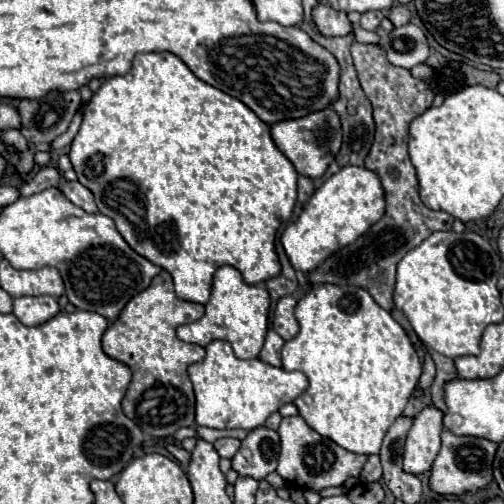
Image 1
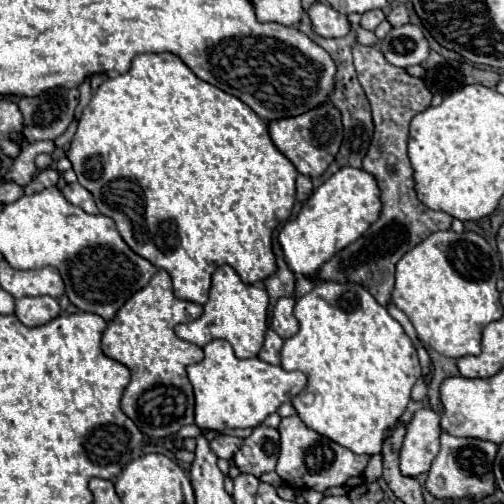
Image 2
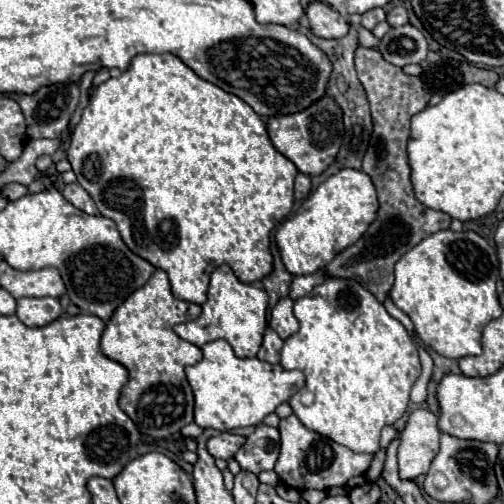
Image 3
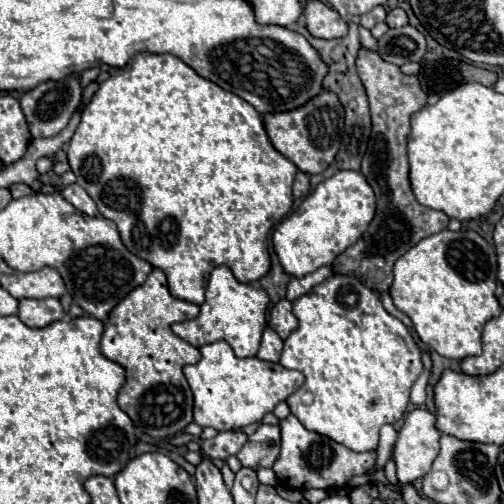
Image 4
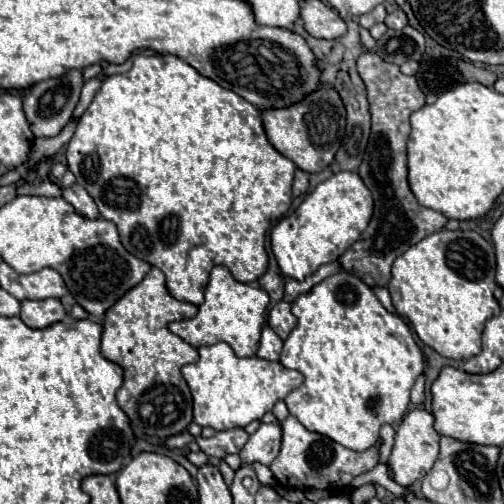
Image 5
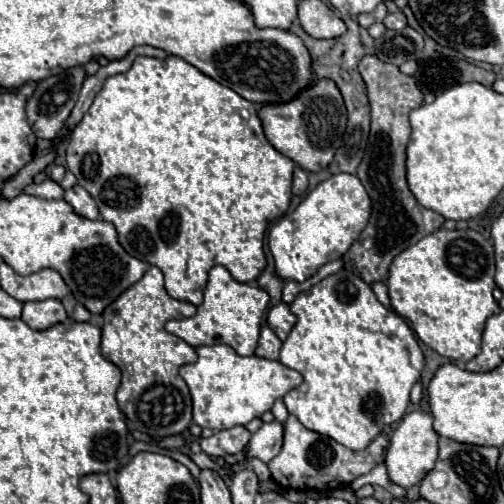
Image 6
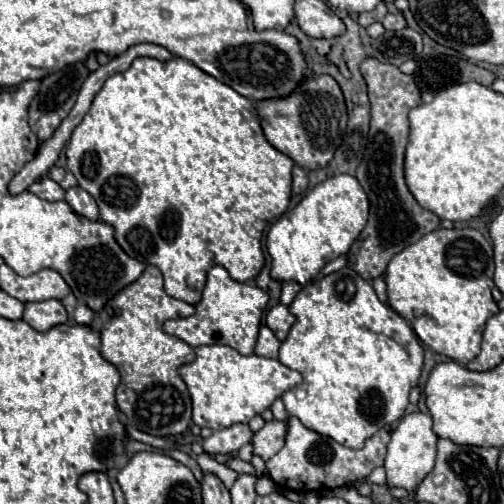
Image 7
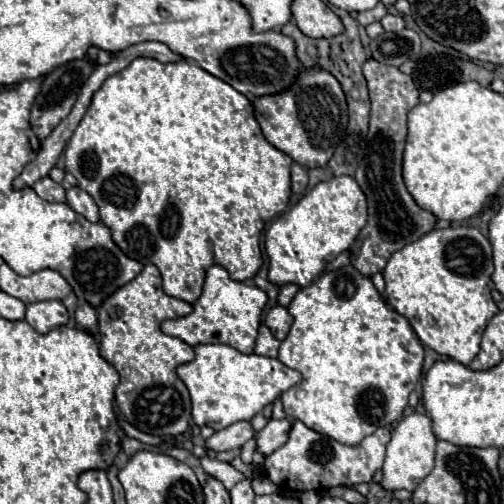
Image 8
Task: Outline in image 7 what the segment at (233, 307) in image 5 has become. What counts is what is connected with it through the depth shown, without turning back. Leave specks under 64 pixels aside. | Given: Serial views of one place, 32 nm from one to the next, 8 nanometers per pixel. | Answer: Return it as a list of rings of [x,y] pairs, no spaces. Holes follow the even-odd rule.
[[[212,266],[208,272],[208,282],[202,292],[202,300],[196,304],[196,312],[188,318],[166,320],[164,332],[184,340],[190,346],[204,346],[204,344],[226,344],[238,350],[242,356],[254,352],[260,320],[268,306],[268,294],[246,282],[236,282],[230,278],[228,270],[222,266]]]

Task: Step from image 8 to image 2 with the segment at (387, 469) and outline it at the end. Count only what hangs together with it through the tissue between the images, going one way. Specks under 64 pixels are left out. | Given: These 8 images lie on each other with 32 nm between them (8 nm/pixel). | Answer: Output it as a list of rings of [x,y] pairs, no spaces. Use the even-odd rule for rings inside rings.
[[[422,408],[410,420],[400,450],[400,470],[404,476],[428,472],[440,450],[440,414],[432,408]]]

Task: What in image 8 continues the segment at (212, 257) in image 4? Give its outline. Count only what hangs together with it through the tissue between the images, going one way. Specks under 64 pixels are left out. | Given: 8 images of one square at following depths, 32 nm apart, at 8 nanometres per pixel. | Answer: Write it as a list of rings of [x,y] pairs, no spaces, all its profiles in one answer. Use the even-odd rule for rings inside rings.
[[[136,58],[126,70],[108,76],[102,84],[102,88],[92,96],[92,102],[88,106],[88,112],[84,114],[82,122],[78,124],[78,128],[74,130],[70,142],[66,144],[68,148],[68,172],[74,174],[74,178],[78,180],[78,186],[82,190],[86,190],[98,204],[100,208],[100,220],[112,230],[112,238],[114,242],[122,248],[122,252],[138,262],[150,262],[154,266],[158,266],[160,274],[162,274],[162,282],[164,282],[164,292],[168,296],[180,298],[188,304],[194,304],[200,298],[202,286],[204,286],[204,278],[206,278],[206,270],[214,264],[224,266],[232,280],[250,280],[256,276],[256,272],[262,266],[262,252],[260,252],[260,234],[266,226],[266,222],[274,220],[276,216],[280,216],[286,206],[288,206],[288,198],[290,198],[290,168],[292,168],[292,158],[284,152],[280,152],[278,148],[274,148],[264,136],[262,130],[258,126],[256,114],[254,114],[254,106],[252,102],[236,92],[230,84],[218,80],[216,76],[208,74],[206,70],[202,70],[198,64],[188,62],[188,60],[178,60],[178,62],[170,62],[170,64],[162,64],[154,58]]]

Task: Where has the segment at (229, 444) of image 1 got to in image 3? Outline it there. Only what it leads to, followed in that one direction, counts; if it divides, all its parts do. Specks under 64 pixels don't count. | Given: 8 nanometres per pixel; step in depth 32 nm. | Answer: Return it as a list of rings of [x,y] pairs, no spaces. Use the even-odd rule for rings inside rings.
[[[222,432],[214,438],[208,440],[208,452],[214,456],[214,458],[224,458],[224,460],[230,460],[238,450],[240,446],[244,444],[244,438],[242,436],[234,436],[234,434],[228,434],[228,432]]]

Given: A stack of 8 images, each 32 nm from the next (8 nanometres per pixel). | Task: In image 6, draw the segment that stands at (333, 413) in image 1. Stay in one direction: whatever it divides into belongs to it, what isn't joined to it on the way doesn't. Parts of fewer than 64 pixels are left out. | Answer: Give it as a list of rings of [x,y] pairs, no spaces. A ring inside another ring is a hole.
[[[340,270],[310,290],[296,296],[290,304],[298,318],[280,350],[280,362],[304,376],[303,383],[291,390],[284,404],[308,430],[336,440],[350,450],[364,450],[386,424],[400,422],[410,404],[410,390],[422,374],[424,356],[414,332],[402,316],[384,308],[372,288],[350,270]]]

